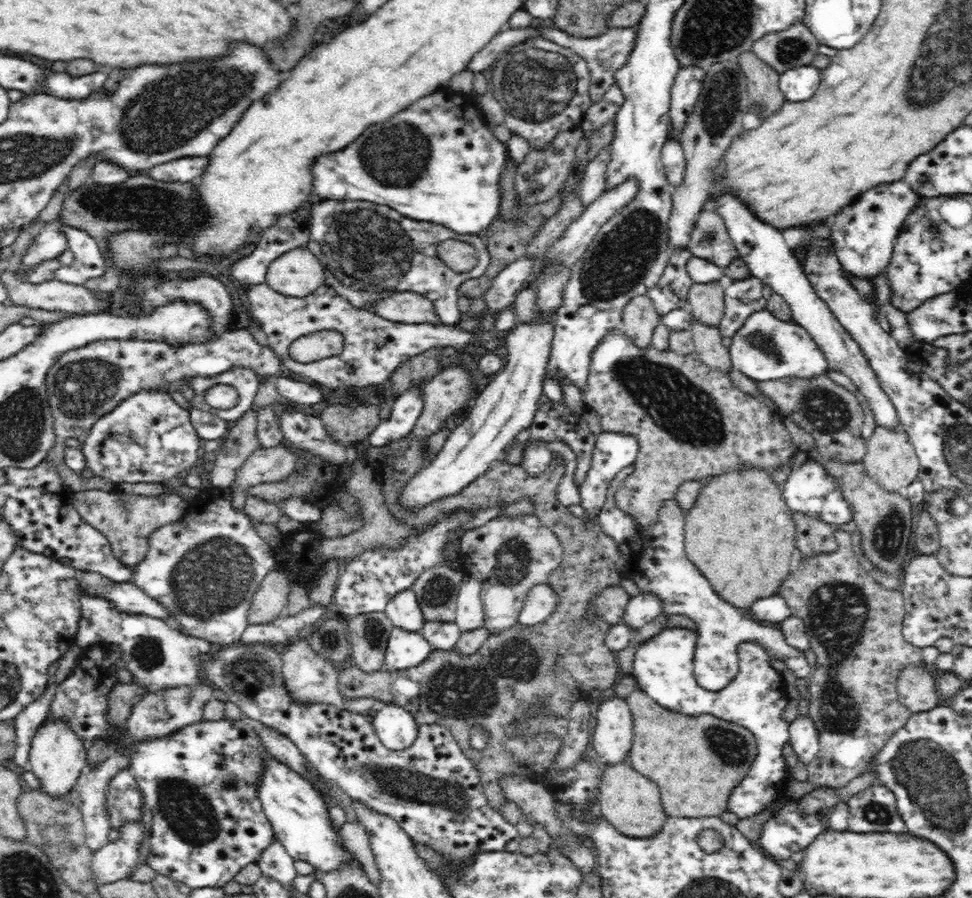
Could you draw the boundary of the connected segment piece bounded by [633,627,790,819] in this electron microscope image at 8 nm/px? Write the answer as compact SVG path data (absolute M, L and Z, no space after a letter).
M664 628L638 648L633 660L633 676L638 680L638 688L664 709L694 718L712 715L754 734L757 757L746 778L729 795L728 808L739 819L756 818L784 796L786 780L790 777L782 754L783 747L789 744L789 723L780 717L789 701L786 682L782 674L772 667L772 657L764 648L754 641L746 641L738 646L740 670L734 680L722 690L706 690L695 677L694 658L699 645L698 628Z

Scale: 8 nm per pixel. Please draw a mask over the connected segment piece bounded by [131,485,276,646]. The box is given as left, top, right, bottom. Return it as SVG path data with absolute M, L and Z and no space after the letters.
M213 485L197 496L202 508L184 514L180 520L161 526L148 536L148 554L133 567L131 582L179 620L180 627L214 646L231 645L240 640L250 624L248 609L253 594L263 578L275 566L275 551L254 527L254 520L244 510L232 506L229 488Z

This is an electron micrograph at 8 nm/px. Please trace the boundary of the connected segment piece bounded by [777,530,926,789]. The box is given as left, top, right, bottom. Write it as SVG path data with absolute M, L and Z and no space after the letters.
M838 530L838 532L836 532L836 543L836 552L819 552L812 553L811 555L799 555L799 552L796 552L791 573L779 587L777 595L787 602L791 610L791 616L802 619L810 639L810 648L814 651L814 654L816 654L816 658L818 658L818 668L815 668L815 671L811 672L811 686L809 689L811 699L807 705L809 717L813 719L813 723L817 727L817 733L819 734L819 751L814 760L810 762L811 764L806 766L808 770L807 782L814 784L816 787L839 789L849 784L854 778L859 777L860 774L863 774L866 770L871 770L872 762L873 759L876 758L876 754L880 754L881 748L892 738L892 734L903 729L903 726L907 724L907 720L912 716L912 713L898 700L896 690L897 679L900 676L900 672L904 670L906 666L924 665L924 667L926 667L926 663L924 663L922 659L921 649L914 646L912 643L908 643L908 641L904 639L904 635L902 635L902 620L904 620L904 614L906 614L903 594L900 594L900 592L892 592L892 590L884 590L883 587L869 575L865 566L858 560L859 553L857 553L852 546L850 535L847 532Z

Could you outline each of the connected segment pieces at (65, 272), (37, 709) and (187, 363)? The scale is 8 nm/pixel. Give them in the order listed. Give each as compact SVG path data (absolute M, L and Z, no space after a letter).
M64 225L60 226L60 233L68 241L68 249L75 255L75 262L70 267L61 266L54 279L84 285L91 278L105 274L107 267L102 251L85 231Z
M52 674L50 676L50 682L47 684L47 688L45 689L44 694L41 695L40 698L36 699L34 703L31 703L28 707L25 708L23 712L20 712L18 716L16 716L14 725L16 732L16 749L13 754L12 764L16 768L21 768L24 771L29 771L29 753L31 750L31 743L33 740L33 736L37 734L39 730L42 720L46 718L46 714L48 714L48 706L50 706L50 702L52 702L52 697L55 691L55 685L51 680Z
M246 329L228 331L209 342L182 347L168 342L116 339L68 350L53 364L45 378L54 432L59 439L75 438L83 444L97 419L137 391L169 392L188 378L212 379L238 367L255 370L260 381L271 380L280 370L280 358L271 347L260 345Z

